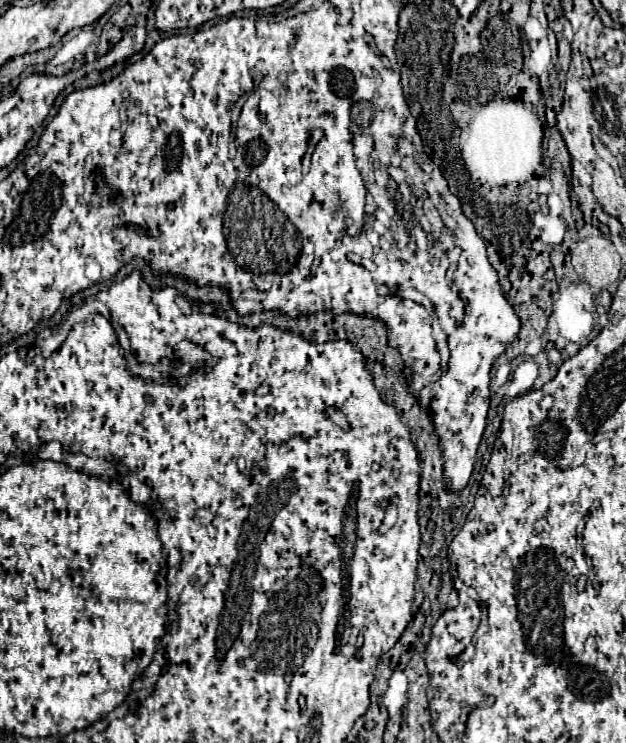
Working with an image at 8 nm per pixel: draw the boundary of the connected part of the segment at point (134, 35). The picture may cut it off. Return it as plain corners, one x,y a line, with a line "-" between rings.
131,27
119,43
115,43
103,57
99,57
99,59
95,59
91,63
91,69
103,71
103,69
111,67
113,63
131,57
133,53
137,53
144,48
146,38
147,32
145,27

